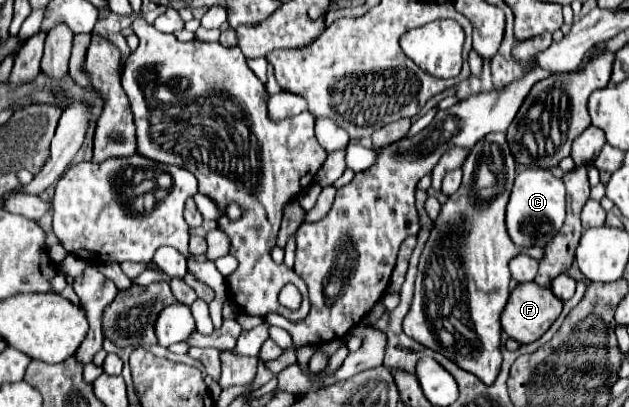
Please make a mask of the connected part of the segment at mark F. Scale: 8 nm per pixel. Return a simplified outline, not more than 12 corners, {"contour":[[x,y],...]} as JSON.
{"contour":[[519,283],[501,325],[533,343],[553,325],[561,301],[547,287]]}

